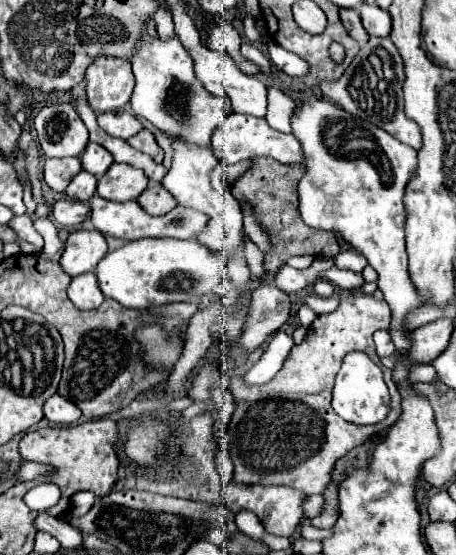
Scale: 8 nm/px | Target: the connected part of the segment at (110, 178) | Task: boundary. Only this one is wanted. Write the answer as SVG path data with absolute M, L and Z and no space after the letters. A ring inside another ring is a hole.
M112 163L110 169L98 179L96 193L104 199L110 201L124 201L122 197L128 199L138 199L138 195L148 187L148 179L142 169L122 165L122 163ZM120 195L120 197L114 197Z

